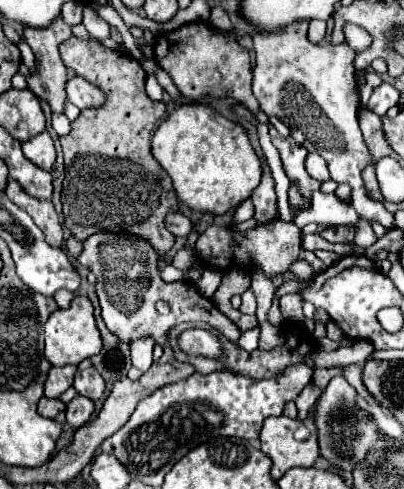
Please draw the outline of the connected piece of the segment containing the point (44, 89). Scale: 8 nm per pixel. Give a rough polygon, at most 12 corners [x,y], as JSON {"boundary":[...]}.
{"boundary":[[62,16],[50,28],[26,28],[36,56],[28,90],[54,114],[66,104],[66,66],[58,46],[72,36]]}

